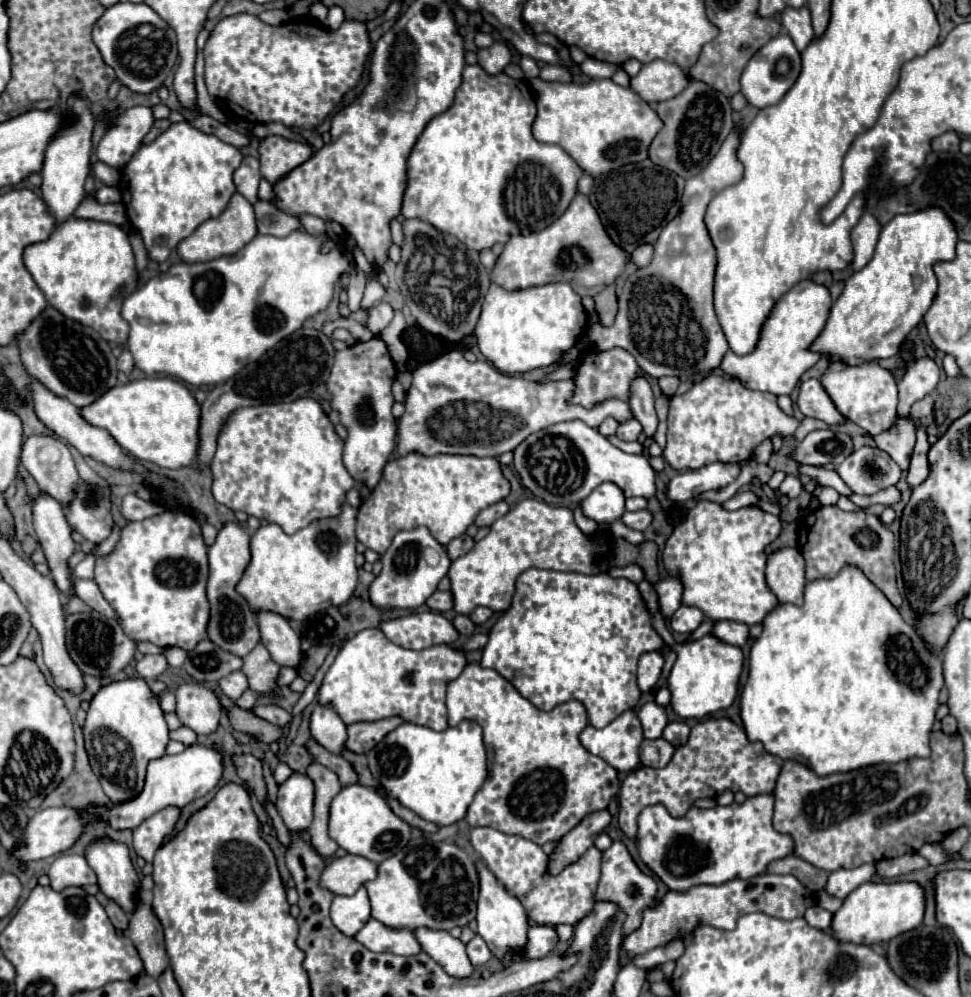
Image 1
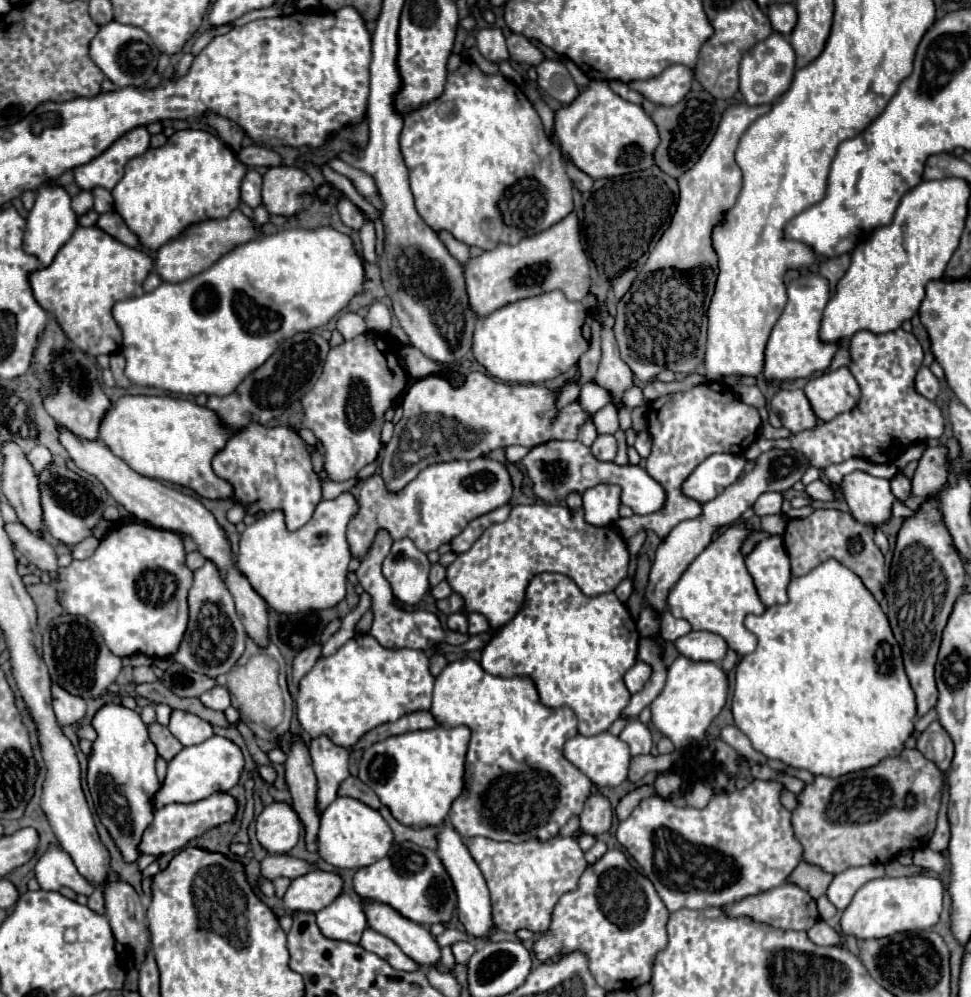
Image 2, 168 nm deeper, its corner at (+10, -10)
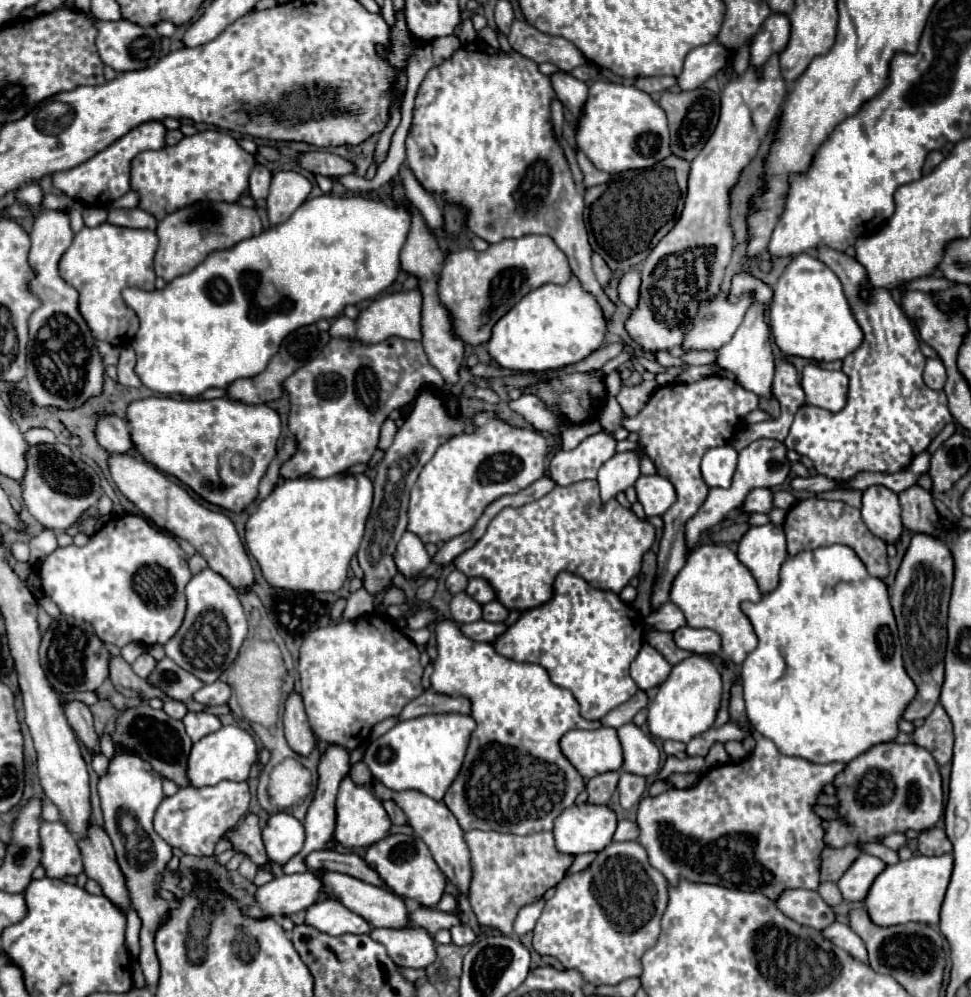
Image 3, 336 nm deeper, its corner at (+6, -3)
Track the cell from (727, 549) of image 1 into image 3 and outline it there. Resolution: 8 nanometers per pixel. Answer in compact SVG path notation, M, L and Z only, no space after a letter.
M701 545L691 551L687 563L677 573L671 587L671 601L685 613L689 627L707 627L719 633L721 653L731 663L741 665L747 653L757 647L757 635L751 621L741 611L743 601L759 601L761 591L749 569L725 545Z

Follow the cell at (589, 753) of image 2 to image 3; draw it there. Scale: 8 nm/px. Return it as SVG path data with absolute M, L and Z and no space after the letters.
M601 727L593 731L567 731L561 737L559 745L563 755L583 779L591 779L595 777L595 773L617 771L623 765L621 743L617 731L611 727Z

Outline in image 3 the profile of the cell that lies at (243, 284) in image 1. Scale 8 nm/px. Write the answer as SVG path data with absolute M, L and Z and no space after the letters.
M325 193L325 195L319 195L319 197L307 199L303 205L297 207L297 211L285 223L263 231L259 237L251 237L247 241L241 241L239 245L235 245L229 251L211 253L211 257L207 257L191 273L177 277L175 281L167 283L167 287L161 289L161 291L147 293L147 291L141 291L141 289L125 289L123 299L127 301L127 305L131 309L135 309L139 321L141 321L141 327L139 327L135 339L133 339L133 349L137 353L135 371L137 371L141 383L147 389L161 393L161 395L185 395L189 399L195 399L211 387L229 387L237 379L255 377L255 373L261 373L263 365L267 365L267 361L277 353L277 349L279 349L283 337L287 337L287 333L291 333L299 327L317 323L319 319L333 319L345 309L345 305L355 305L355 303L361 303L365 299L373 299L375 295L385 291L401 273L399 251L405 245L409 229L411 229L411 213L405 207L391 207L391 205L385 205L381 199L373 199L373 197L365 197L365 195L337 197L337 195Z

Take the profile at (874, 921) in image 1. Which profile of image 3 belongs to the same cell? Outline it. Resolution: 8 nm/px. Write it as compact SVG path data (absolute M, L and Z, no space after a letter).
M913 855L909 861L899 861L895 865L887 865L885 871L875 879L865 899L865 907L869 911L871 921L875 925L901 925L901 923L939 923L939 909L945 899L945 891L953 873L953 855Z

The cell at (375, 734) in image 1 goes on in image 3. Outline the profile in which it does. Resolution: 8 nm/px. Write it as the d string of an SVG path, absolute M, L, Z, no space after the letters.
M425 691L415 701L411 701L399 715L399 719L421 717L423 713L471 713L471 701L467 697L449 697L435 691Z

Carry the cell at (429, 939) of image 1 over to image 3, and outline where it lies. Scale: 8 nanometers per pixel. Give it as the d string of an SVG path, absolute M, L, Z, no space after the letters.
M319 869L315 871L315 875L321 879L323 883L323 893L327 897L335 897L341 905L345 905L349 911L361 915L369 925L373 927L399 927L399 925L409 925L407 921L407 907L405 907L405 901L387 891L387 889L379 889L375 885L369 885L365 881L359 881L351 875L345 875L345 873L337 873L337 871L327 871L327 869Z

